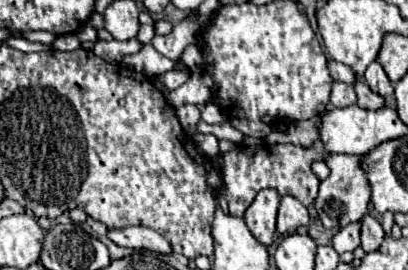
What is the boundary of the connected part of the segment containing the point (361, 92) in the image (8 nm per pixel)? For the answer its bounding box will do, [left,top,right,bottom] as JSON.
[355,80,385,110]

